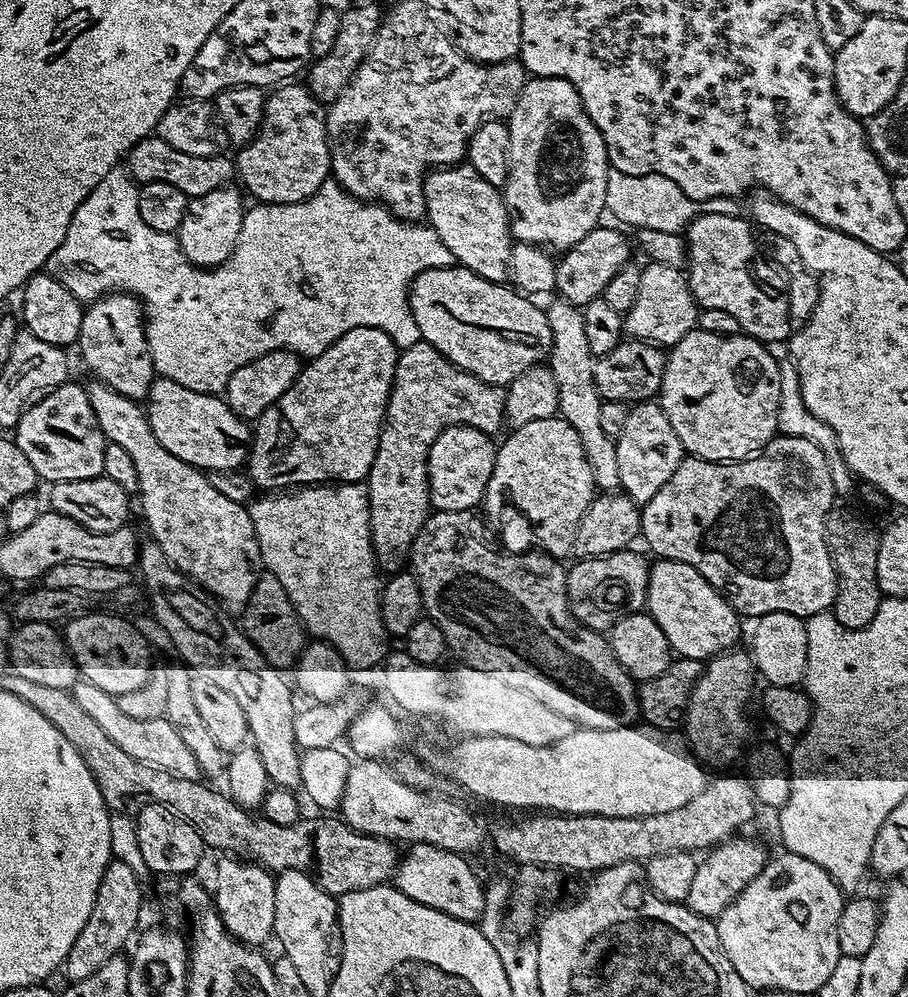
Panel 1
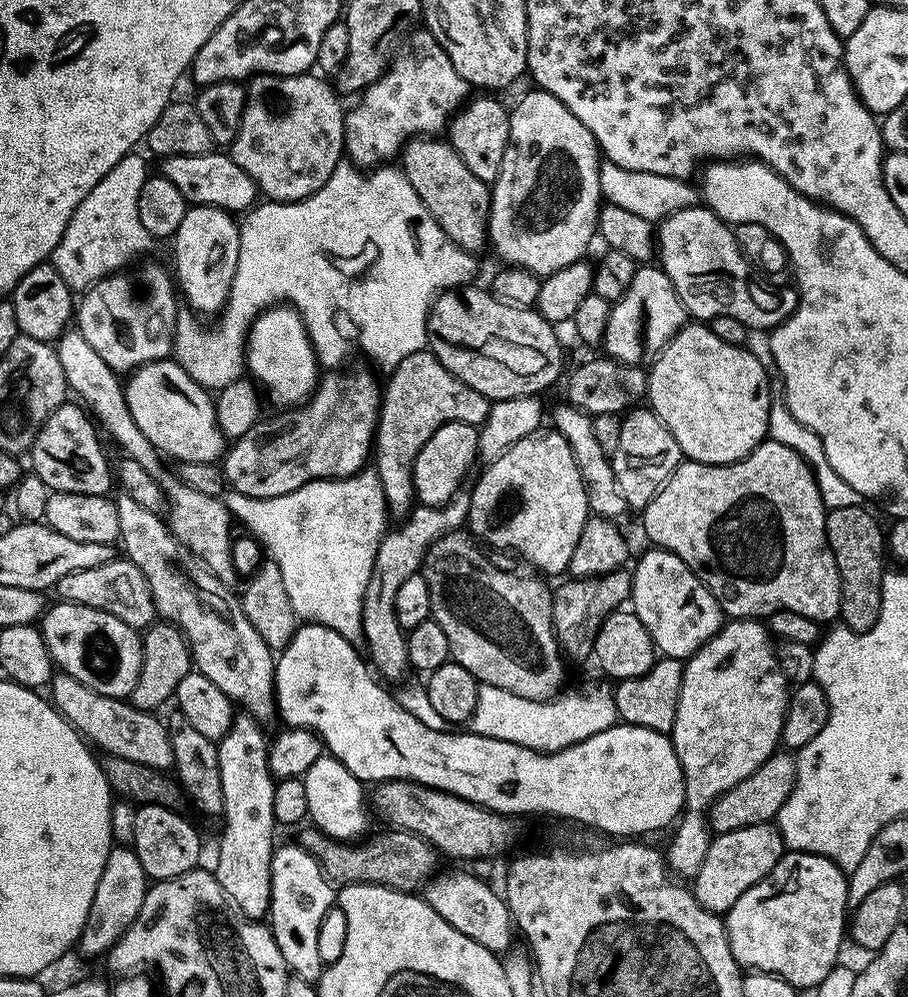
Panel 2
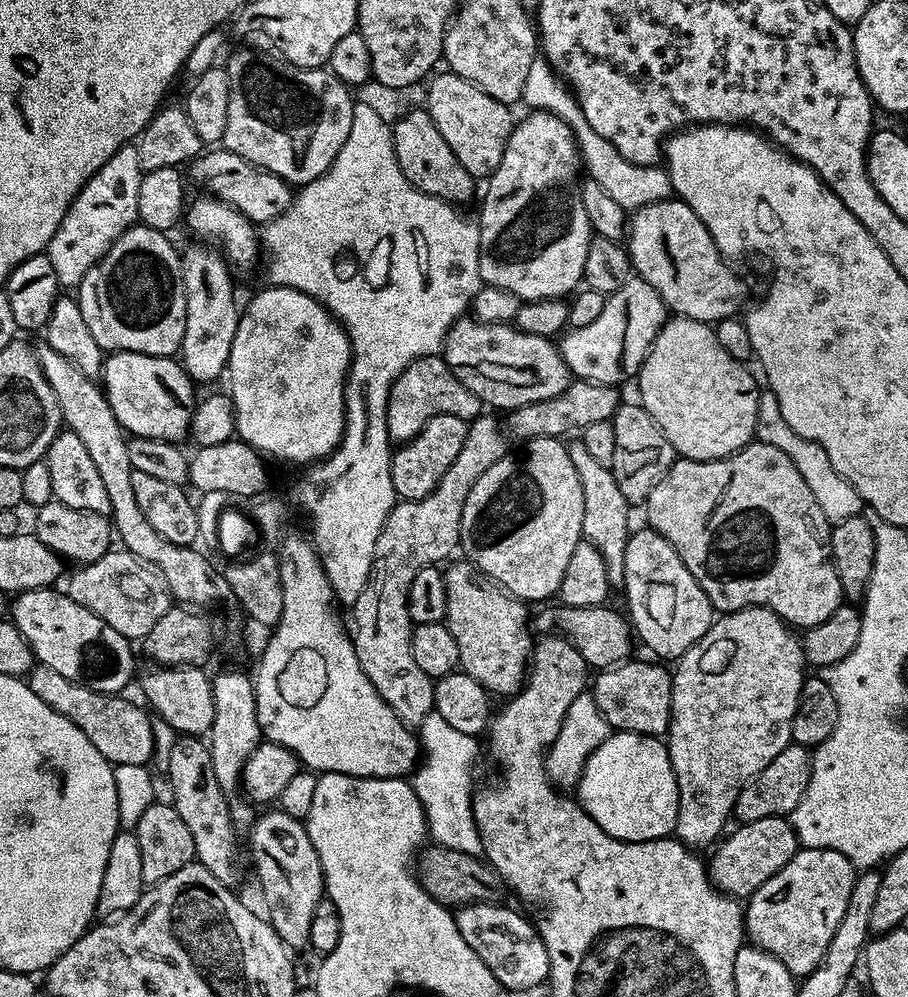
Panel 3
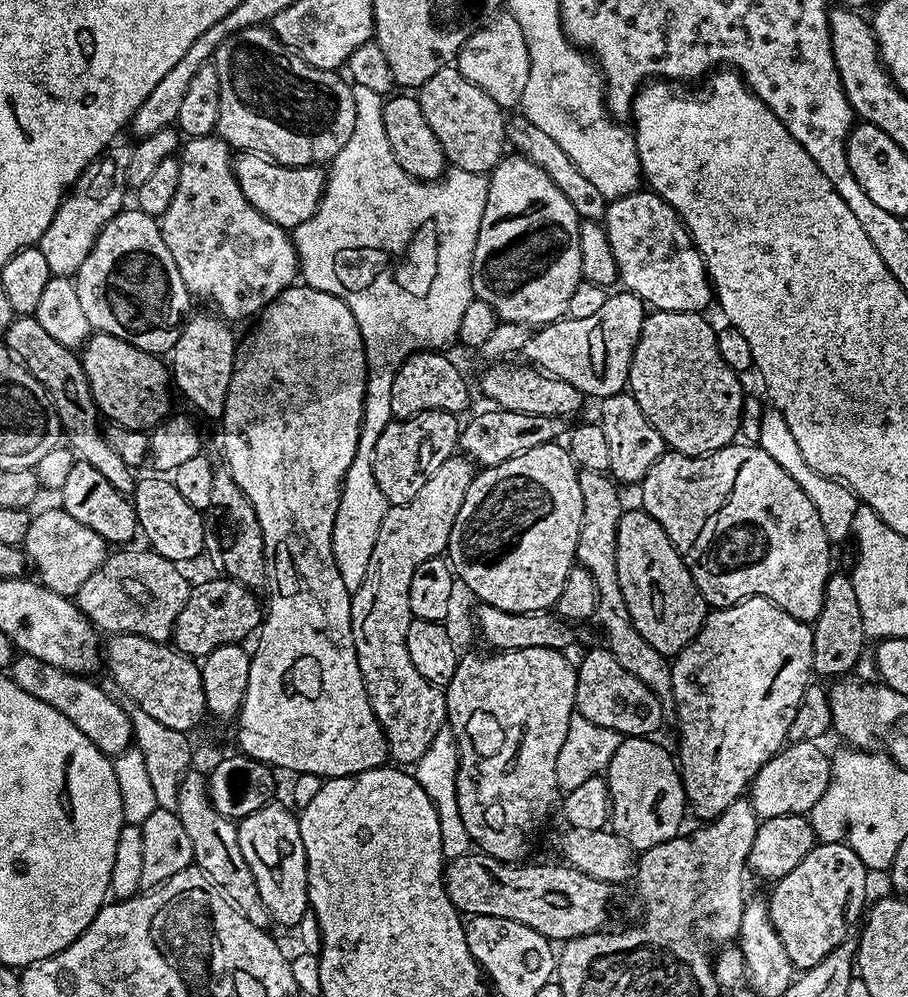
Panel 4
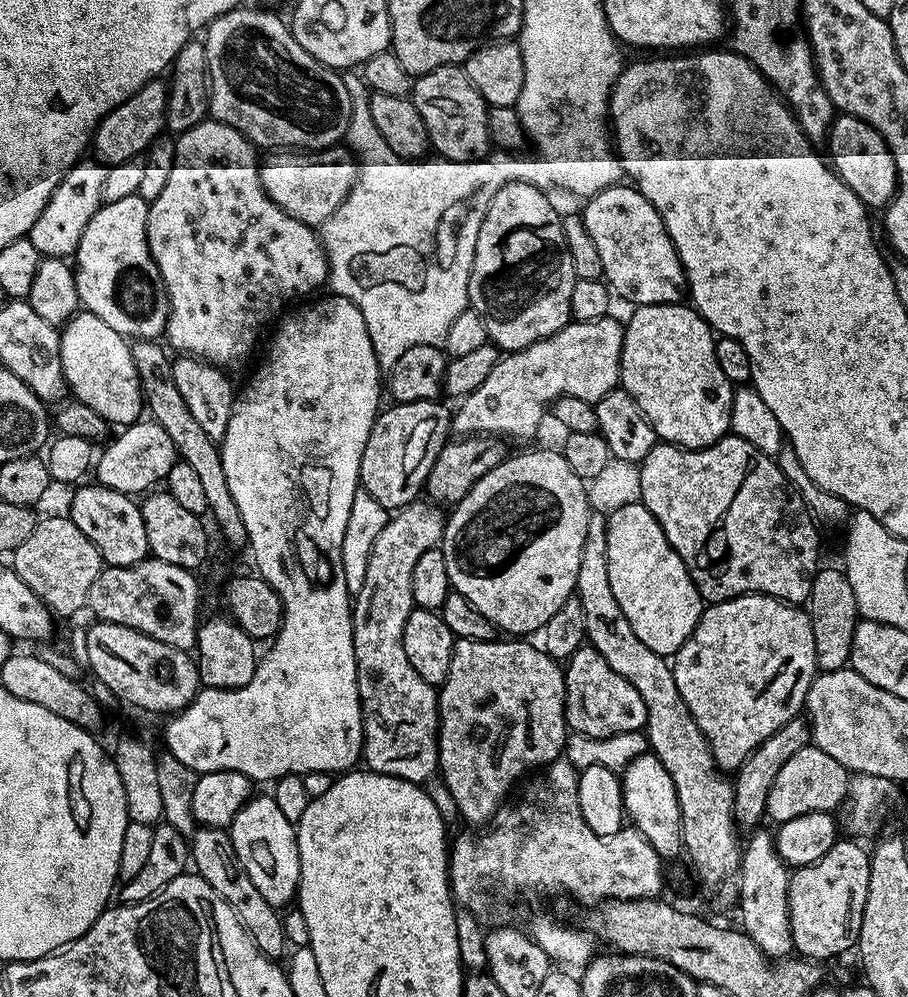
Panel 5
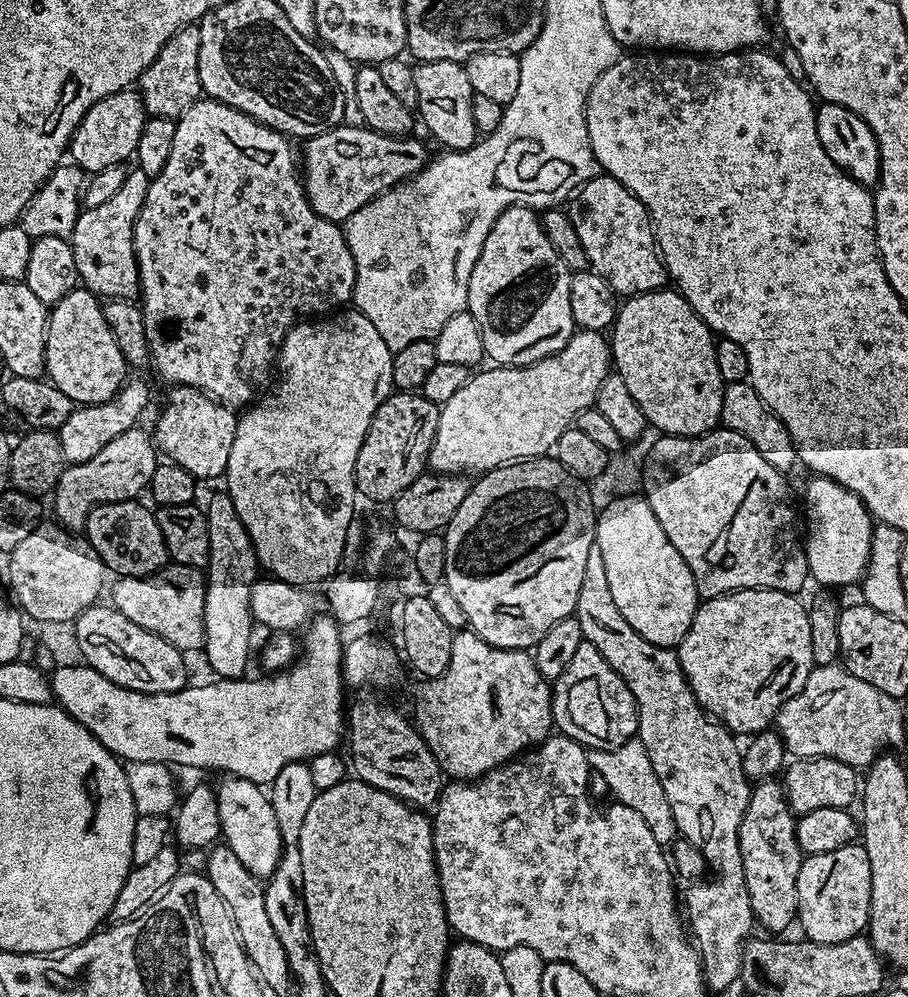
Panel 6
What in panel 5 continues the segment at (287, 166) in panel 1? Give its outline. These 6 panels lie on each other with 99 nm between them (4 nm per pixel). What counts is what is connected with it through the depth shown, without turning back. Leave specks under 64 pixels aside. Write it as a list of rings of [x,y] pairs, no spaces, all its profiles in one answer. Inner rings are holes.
[[[241,6],[214,18],[208,25],[202,36],[202,43],[206,50],[206,62],[208,63],[208,111],[211,119],[222,122],[226,126],[234,126],[245,136],[250,143],[256,145],[257,149],[272,148],[268,150],[319,150],[321,148],[331,148],[339,145],[347,137],[350,126],[350,94],[344,85],[344,77],[335,68],[328,68],[322,62],[318,62],[294,38],[289,21],[280,16],[275,16],[272,12],[267,12],[264,8],[247,8]]]

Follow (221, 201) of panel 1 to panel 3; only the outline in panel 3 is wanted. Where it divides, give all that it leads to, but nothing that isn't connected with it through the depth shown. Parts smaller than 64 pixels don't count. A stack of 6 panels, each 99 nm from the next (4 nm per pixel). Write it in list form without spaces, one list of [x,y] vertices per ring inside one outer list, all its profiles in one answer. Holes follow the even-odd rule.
[[[192,242],[182,252],[182,271],[184,274],[184,313],[186,314],[186,334],[180,343],[179,359],[193,381],[208,384],[225,375],[230,358],[230,346],[234,342],[234,330],[240,321],[238,304],[236,308],[236,288],[232,285],[233,269],[215,247],[204,242]]]

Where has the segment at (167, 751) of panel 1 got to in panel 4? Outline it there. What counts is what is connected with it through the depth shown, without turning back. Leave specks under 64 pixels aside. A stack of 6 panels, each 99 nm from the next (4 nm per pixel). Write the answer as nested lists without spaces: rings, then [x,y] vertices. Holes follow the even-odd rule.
[[[23,654],[13,659],[10,675],[19,688],[26,690],[26,694],[38,698],[38,702],[46,702],[46,706],[54,706],[58,714],[70,718],[70,722],[74,722],[74,726],[78,726],[78,730],[82,730],[82,734],[86,734],[86,738],[90,738],[90,742],[94,742],[105,756],[113,758],[133,747],[132,723],[127,707],[108,696],[107,690],[99,688],[87,675],[67,672],[58,666],[50,666],[50,662]]]

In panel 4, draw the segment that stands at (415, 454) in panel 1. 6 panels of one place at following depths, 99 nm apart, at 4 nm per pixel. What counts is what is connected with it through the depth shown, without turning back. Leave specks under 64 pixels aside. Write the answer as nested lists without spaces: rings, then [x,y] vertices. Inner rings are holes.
[[[429,350],[415,352],[404,359],[398,374],[394,374],[394,386],[390,386],[390,410],[395,419],[405,420],[430,410],[460,414],[467,406],[468,384],[455,362],[444,355],[443,351]]]

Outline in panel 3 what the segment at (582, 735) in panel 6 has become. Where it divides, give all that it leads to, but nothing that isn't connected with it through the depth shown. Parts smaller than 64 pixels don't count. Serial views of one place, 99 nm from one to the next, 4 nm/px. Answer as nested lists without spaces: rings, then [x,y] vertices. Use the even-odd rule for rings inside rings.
[[[636,659],[597,671],[590,691],[612,729],[660,738],[667,733],[672,720],[672,672],[660,664]]]

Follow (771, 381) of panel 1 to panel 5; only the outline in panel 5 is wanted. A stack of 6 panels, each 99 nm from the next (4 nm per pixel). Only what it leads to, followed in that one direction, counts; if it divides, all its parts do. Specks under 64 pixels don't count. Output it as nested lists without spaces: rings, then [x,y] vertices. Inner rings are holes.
[[[687,303],[679,304],[641,304],[636,312],[624,324],[624,341],[622,342],[622,354],[620,355],[620,384],[638,402],[642,414],[650,422],[650,426],[656,431],[657,437],[665,444],[676,444],[680,448],[708,448],[711,444],[717,444],[723,436],[729,435],[732,423],[730,422],[730,406],[732,405],[732,393],[734,385],[731,380],[722,374],[722,366],[718,366],[718,354],[716,353],[717,337],[714,335],[708,323],[700,317],[700,313]]]

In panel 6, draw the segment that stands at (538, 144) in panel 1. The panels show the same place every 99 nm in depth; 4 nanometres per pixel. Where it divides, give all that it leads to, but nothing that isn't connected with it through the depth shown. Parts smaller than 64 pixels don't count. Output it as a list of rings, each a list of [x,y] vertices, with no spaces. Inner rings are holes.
[[[513,204],[496,219],[494,226],[490,230],[490,234],[486,234],[486,242],[482,246],[482,254],[478,254],[478,262],[474,262],[474,270],[470,270],[468,306],[466,309],[474,318],[474,322],[478,322],[478,330],[482,332],[484,355],[493,365],[524,368],[528,364],[538,362],[547,356],[556,356],[567,346],[572,337],[572,333],[577,331],[574,318],[570,314],[570,282],[572,281],[573,275],[572,269],[566,266],[566,262],[562,262],[558,250],[554,250],[550,238],[544,233],[544,225],[541,217],[533,209],[525,208],[523,204]]]

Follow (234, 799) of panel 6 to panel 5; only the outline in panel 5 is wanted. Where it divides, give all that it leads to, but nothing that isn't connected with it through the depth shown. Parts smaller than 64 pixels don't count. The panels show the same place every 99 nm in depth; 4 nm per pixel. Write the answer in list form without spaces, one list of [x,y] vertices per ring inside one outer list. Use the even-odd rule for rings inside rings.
[[[253,795],[243,804],[234,818],[230,835],[234,850],[250,874],[250,882],[258,886],[262,898],[270,902],[277,910],[283,909],[297,899],[300,890],[300,855],[296,841],[296,824],[278,810],[278,802],[271,795]]]

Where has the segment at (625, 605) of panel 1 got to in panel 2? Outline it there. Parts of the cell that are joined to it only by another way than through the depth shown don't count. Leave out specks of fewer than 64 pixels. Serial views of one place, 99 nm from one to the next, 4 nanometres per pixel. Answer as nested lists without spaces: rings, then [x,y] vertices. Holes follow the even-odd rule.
[[[627,571],[611,572],[591,578],[568,578],[565,584],[555,585],[552,593],[552,624],[556,627],[556,639],[567,659],[584,660],[593,655],[596,635],[604,617],[617,611],[620,604],[632,595],[632,578]]]

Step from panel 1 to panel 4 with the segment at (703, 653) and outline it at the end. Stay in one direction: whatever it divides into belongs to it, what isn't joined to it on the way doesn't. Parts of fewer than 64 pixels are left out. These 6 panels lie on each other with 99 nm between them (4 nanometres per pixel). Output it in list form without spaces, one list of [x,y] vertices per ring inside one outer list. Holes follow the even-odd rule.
[[[625,511],[618,522],[618,582],[622,582],[622,594],[638,634],[654,650],[675,657],[700,633],[706,615],[704,598],[666,530],[646,511]]]

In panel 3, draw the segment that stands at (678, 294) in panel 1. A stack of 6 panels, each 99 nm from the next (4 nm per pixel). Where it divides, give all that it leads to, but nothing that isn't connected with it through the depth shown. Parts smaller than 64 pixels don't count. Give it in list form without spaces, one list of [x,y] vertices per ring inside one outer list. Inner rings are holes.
[[[633,275],[622,287],[607,297],[602,315],[590,326],[573,328],[564,341],[559,341],[560,355],[564,357],[569,373],[577,380],[589,380],[595,384],[621,386],[628,379],[639,377],[644,359],[652,348],[660,327],[670,313],[663,298],[638,275]]]

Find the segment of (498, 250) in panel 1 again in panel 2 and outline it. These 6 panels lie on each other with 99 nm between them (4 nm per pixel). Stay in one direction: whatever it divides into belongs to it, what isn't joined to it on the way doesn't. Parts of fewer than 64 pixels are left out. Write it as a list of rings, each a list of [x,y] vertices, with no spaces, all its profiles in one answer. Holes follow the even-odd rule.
[[[418,136],[409,140],[402,149],[402,171],[404,177],[414,186],[418,198],[430,210],[434,222],[446,230],[446,234],[462,250],[480,254],[488,244],[488,211],[492,194],[489,185],[474,175],[458,158],[451,144],[444,138]]]

